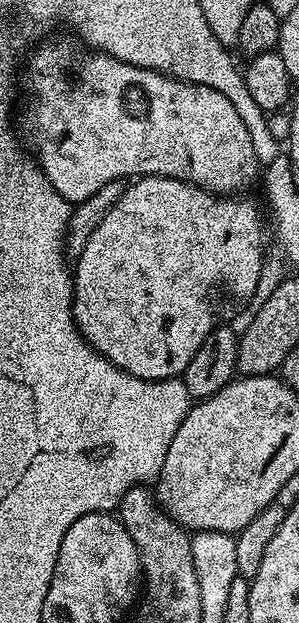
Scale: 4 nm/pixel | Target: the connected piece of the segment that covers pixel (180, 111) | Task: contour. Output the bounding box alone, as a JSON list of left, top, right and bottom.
[27,34,261,205]

